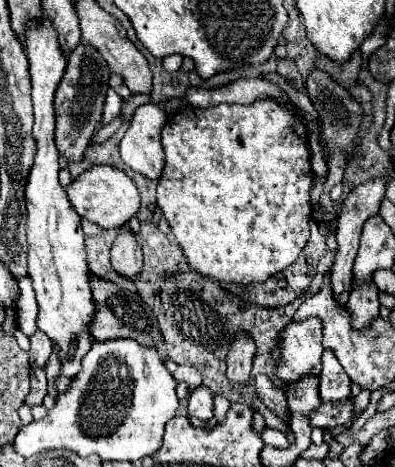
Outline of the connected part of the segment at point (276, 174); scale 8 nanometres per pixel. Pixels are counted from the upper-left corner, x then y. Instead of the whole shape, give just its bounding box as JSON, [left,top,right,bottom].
[158,99,314,285]

